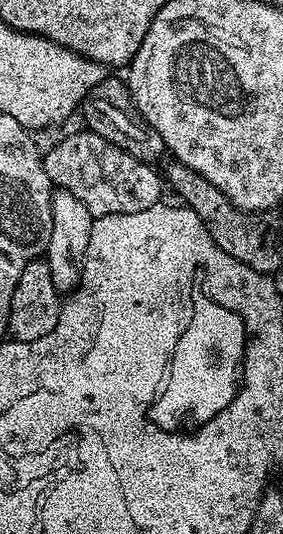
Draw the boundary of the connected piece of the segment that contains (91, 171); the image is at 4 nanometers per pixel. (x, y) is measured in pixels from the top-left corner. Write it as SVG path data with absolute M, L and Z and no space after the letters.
M83 131L84 133L72 133L69 137L64 137L52 150L43 154L44 158L44 170L46 175L52 180L53 186L56 189L65 189L70 191L70 195L74 195L74 199L82 199L82 203L86 203L86 207L91 211L93 218L99 219L106 215L114 215L115 213L133 213L134 211L146 211L146 207L154 207L161 204L162 197L160 197L160 181L162 185L162 177L155 173L153 166L147 161L139 161L130 156L126 151L122 151L114 143L110 143L106 139L102 139L102 135L93 133L91 131Z

